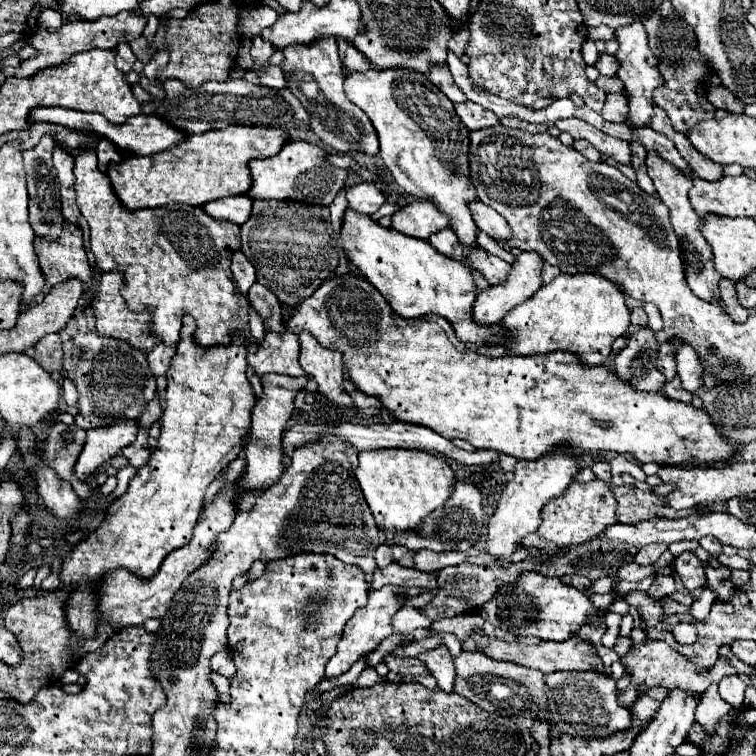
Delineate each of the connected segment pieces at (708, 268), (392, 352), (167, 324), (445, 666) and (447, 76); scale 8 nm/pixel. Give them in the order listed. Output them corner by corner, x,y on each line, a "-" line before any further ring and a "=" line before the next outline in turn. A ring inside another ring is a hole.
648,152
648,158
646,158
646,166
648,166
648,176
652,178
654,182
654,188
656,192
660,194
660,200
668,206
670,210
670,222
672,222
672,228
674,232
678,234
680,238
680,248
682,248
682,262
684,262
684,272
686,272
686,282
690,286
690,290
710,302
720,302
720,288
718,288
718,282
720,278
724,278
722,274
718,274
718,270
714,268
714,262
712,262
712,248
710,244
706,242
706,238
700,234
698,230
698,222
700,218
696,218
696,212
692,210
692,204
690,204
690,198
688,198
688,190
692,188
692,180
682,176
680,172
676,172
676,168
672,168
672,164
668,164
666,160
662,160
656,152
=
334,274
332,278
324,280
322,286
310,296
310,298
304,298
300,300
290,318
282,322
284,328
290,328
292,332
310,332
318,344
326,346
326,348
332,348
332,350
338,350
342,356
344,356
344,368
346,368
346,374
350,376
350,382
364,394
368,396
376,396
382,406
400,422
410,422
410,424
420,424
420,426
426,426
430,430
434,430
436,434
444,436
444,438
460,438
460,440
468,440
474,448
480,448
480,450
496,450
496,452
502,452
502,454
510,454
514,458
522,458
522,460
536,460
540,456
544,456
546,452
552,452
556,446
568,446
572,448
576,454
584,454
584,452
598,452
598,450
612,450
612,452
628,452
632,454
638,462
646,464
646,462
660,462
660,464
688,464
688,462
700,462
700,464
718,464
718,462
724,462
728,458
732,458
736,452
738,452
738,446
722,440
718,434
716,434
716,428
712,426
708,414
704,410
696,410
692,404
682,404
682,402
676,402
676,400
670,400
666,398
662,392
638,392
634,390
632,386
624,384
622,380
616,378
616,374
612,374
606,366
594,366
594,368
588,368
584,364
580,364
580,360
574,356
574,354
568,354
568,352
548,352
548,354
534,354
534,356
502,356
502,358
488,358
488,356
480,356
476,354
474,350
470,350
464,342
460,342
452,330
452,326
442,318
442,316
436,316
436,314
430,314
430,316
422,316
418,320
404,320
402,316
398,316
390,304
386,302
386,298
362,276
358,274
344,274
344,276
338,276
-
600,422
610,422
612,426
606,430
600,426
=
82,150
76,156
74,164
74,190
76,204
90,226
90,248
96,256
96,264
102,272
122,272
124,284
120,288
122,298
126,300
132,312
150,312
150,334
160,336
166,346
176,346
180,338
182,318
192,316
196,322
196,332
192,334
196,344
202,348
228,346
234,334
248,334
248,298
236,288
230,272
230,258
240,248
240,226
214,220
204,214
198,206
188,204
168,204
152,210
128,212
120,206
114,196
110,178
98,170
96,152
=
444,644
438,646
436,650
420,654
418,658
428,666
428,670
438,680
438,686
444,692
454,692
452,686
454,686
454,680
456,680
456,670
452,666
452,656
450,656
450,652
=
432,66
432,70
430,70
430,80
432,80
432,84
436,84
436,88
442,90
454,104
466,102
466,96
464,96
464,92
454,84
448,66

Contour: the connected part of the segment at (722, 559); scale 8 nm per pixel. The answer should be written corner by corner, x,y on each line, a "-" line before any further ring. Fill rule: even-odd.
720,554
717,559
721,563
721,565
725,565
730,569
740,569
748,571
750,568
750,561
748,559
740,557
737,554
734,556
726,556
724,554

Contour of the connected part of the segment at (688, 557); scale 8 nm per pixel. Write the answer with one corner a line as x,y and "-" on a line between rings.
682,552
676,558
676,572
678,578
682,580
682,584
688,590
694,588
702,588
706,584
706,572
704,572
704,564
696,558
694,552

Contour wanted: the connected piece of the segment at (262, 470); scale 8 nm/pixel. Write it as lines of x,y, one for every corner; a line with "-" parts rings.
266,374
262,376
262,386
264,392
258,398
254,410
252,410
252,430
250,430
250,440
246,446
246,452
242,454
246,460
246,472
240,482
240,490
254,490
254,488
268,488
272,486
280,474
282,474
282,432
286,430
286,422
292,416
294,410
294,398
300,388
306,386
306,378
290,378
282,374

